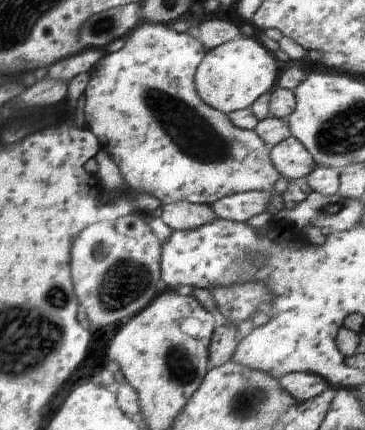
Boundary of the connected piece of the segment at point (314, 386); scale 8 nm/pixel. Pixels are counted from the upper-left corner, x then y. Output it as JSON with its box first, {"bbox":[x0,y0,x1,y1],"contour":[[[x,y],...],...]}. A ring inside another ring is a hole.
{"bbox":[280,372,329,402],"contour":[[[293,372],[280,379],[283,389],[300,402],[306,402],[325,393],[329,384],[312,373]]]}

